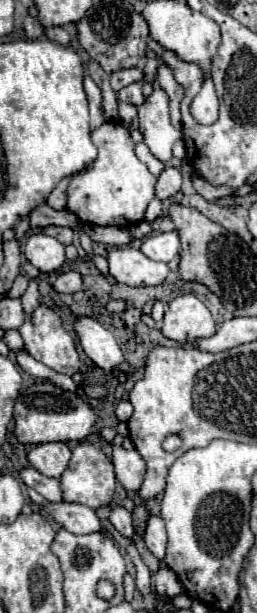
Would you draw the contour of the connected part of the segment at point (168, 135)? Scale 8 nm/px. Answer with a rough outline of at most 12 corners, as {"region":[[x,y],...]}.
{"region":[[163,90],[137,108],[151,154],[167,162],[181,132],[169,120]]}

